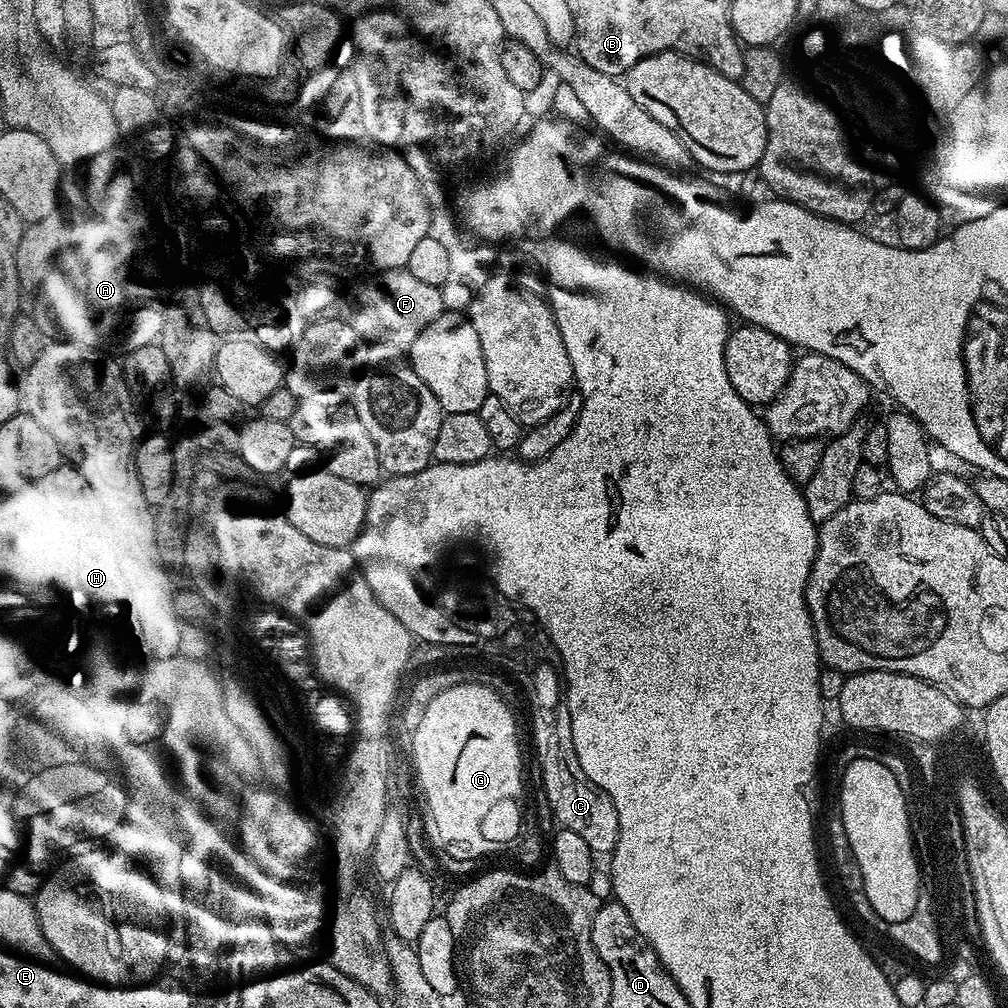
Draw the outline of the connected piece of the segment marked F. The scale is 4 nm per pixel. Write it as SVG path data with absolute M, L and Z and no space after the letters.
M407 267L385 271L377 284L368 284L356 296L357 308L350 315L350 323L354 330L366 342L376 344L393 344L400 350L407 350L420 334L436 318L446 310L444 292L441 289L429 286L414 278Z

